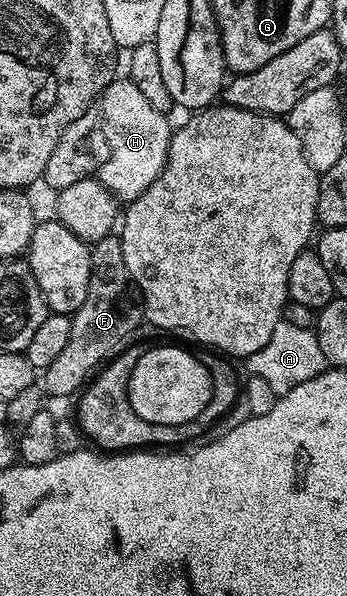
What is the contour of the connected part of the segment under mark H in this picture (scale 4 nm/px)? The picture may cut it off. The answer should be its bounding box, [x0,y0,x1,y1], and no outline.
[97,78,173,202]

